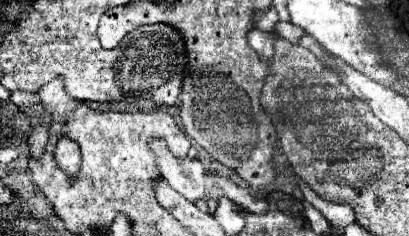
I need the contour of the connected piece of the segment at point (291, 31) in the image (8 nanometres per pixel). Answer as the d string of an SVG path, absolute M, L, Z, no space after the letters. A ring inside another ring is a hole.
M279 21L274 28L274 32L296 45L299 44L300 38L304 33L301 28L286 21Z

